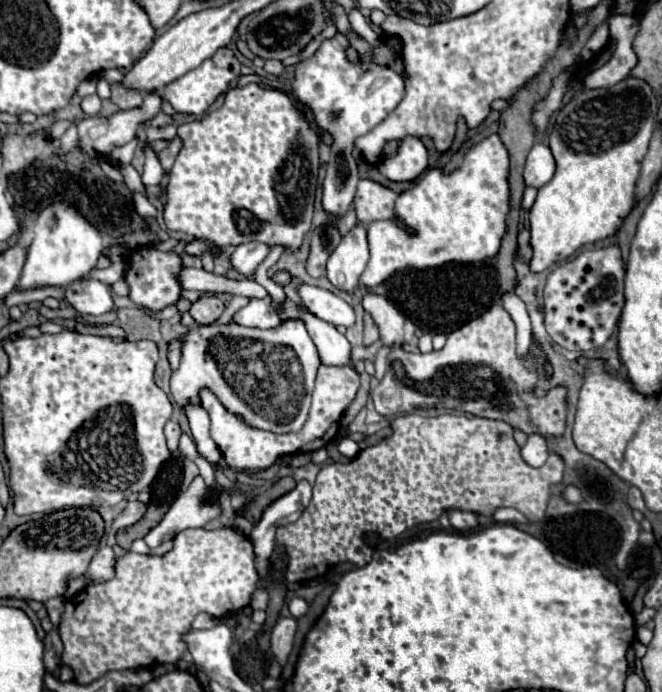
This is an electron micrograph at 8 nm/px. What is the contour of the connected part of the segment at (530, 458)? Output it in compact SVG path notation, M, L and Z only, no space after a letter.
M530 433L526 445L522 447L522 457L528 465L540 467L548 457L548 443L540 433Z

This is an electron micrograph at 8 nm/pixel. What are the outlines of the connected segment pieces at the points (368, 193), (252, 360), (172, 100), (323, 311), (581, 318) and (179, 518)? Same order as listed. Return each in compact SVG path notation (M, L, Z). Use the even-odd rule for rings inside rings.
M362 179L356 189L354 205L358 211L358 221L370 225L372 221L394 221L394 201L396 193L380 183Z
M288 319L274 329L252 329L234 321L224 325L202 325L198 329L190 329L180 337L180 341L180 365L170 377L170 391L180 409L188 403L200 405L200 389L210 389L230 413L238 415L250 427L270 433L292 433L304 425L310 411L310 395L320 367L320 357L302 321Z
M224 47L218 49L212 57L208 57L200 67L188 71L186 75L182 75L180 79L172 81L170 85L166 85L162 97L178 111L178 113L188 113L188 115L202 115L208 111L208 107L218 99L220 93L228 91L230 83L234 79L240 77L240 61L236 59L236 55Z
M302 285L298 293L302 303L310 309L310 313L320 317L322 321L328 321L332 325L344 325L344 327L352 327L356 323L354 309L332 291L312 285Z
M618 245L582 251L574 261L560 263L544 285L544 325L552 341L568 351L586 353L602 347L614 333L624 307L624 261Z
M196 477L192 481L190 489L174 501L174 505L170 507L166 517L144 537L146 545L150 549L158 547L162 541L174 539L176 533L180 533L182 529L204 527L208 521L218 517L220 515L220 505L204 501L206 489L208 487L206 487L204 479Z

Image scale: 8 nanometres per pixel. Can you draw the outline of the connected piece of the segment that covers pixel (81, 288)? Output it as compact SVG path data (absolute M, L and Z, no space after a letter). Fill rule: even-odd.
M90 277L74 281L70 287L66 287L66 301L80 315L104 315L114 309L110 287Z

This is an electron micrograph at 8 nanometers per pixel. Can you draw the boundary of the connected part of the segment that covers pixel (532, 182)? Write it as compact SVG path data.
M536 141L526 157L526 167L524 167L526 185L540 189L552 179L554 171L556 171L556 163L550 147L544 145L542 141Z

